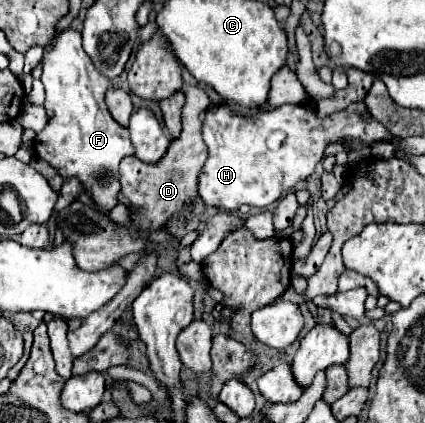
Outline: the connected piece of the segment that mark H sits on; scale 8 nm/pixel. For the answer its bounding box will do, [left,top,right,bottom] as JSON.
[200,100,392,210]

